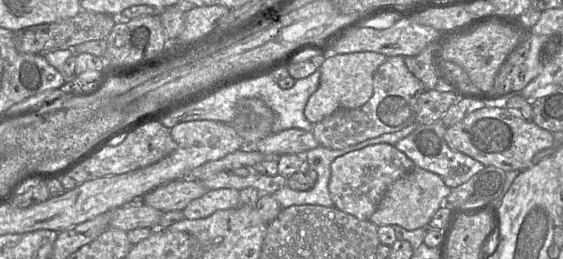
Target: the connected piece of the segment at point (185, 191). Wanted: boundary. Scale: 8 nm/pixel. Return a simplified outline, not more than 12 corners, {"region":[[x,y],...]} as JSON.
{"region":[[180,179],[139,201],[162,212],[183,211],[207,191],[201,181]]}

